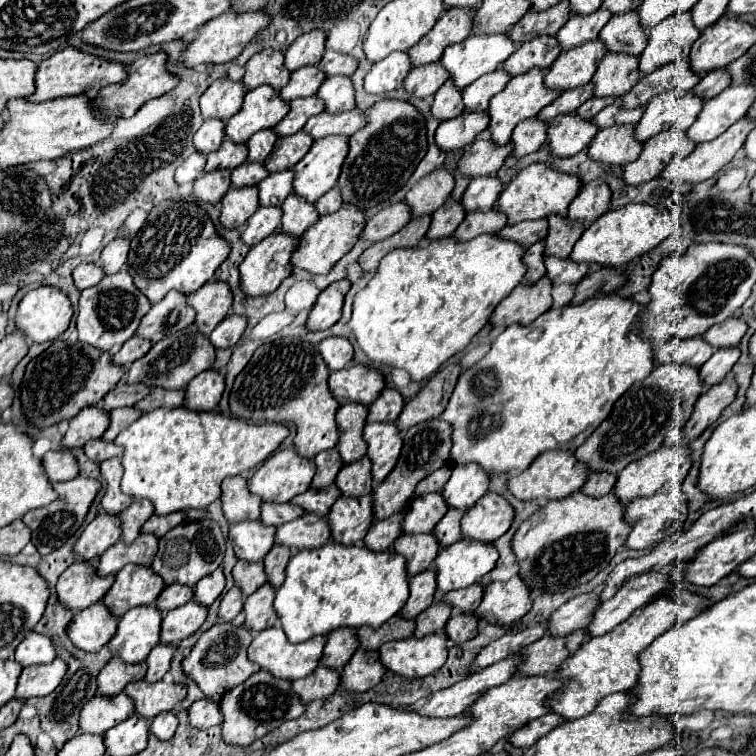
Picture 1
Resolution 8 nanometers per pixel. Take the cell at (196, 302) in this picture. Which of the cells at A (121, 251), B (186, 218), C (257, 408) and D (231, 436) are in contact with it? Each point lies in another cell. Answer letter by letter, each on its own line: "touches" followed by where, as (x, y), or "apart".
A: apart
B: touches (201, 286)
C: apart
D: apart

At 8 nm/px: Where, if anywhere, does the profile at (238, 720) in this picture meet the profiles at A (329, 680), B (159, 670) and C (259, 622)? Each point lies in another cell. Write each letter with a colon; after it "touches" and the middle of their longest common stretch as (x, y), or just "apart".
A: touches (297, 694)
B: apart
C: apart

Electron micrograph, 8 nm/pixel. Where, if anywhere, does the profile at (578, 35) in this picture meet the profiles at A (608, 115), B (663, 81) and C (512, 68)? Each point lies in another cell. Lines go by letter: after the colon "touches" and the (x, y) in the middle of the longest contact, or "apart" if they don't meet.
A: apart
B: apart
C: touches (558, 42)

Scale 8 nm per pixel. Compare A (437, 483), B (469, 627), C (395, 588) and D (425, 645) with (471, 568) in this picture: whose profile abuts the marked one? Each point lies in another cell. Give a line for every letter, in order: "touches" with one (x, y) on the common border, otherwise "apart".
A: apart
B: apart
C: apart
D: apart

